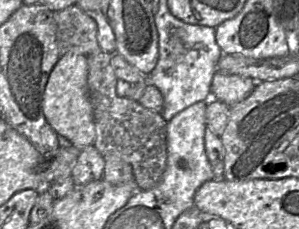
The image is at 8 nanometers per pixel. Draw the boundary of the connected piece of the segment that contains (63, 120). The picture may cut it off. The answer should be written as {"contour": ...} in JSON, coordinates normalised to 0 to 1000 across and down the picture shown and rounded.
{"contour":[[[224,236],[201,249],[154,371],[147,498],[177,568],[194,590],[231,607],[247,642],[278,655],[291,638],[314,633],[321,568],[294,384],[291,245]]]}

